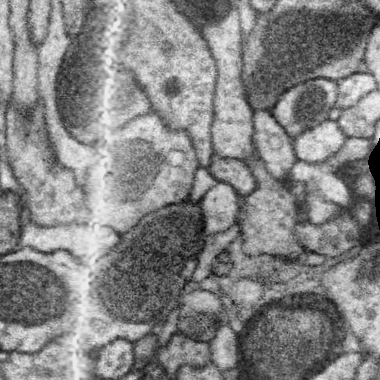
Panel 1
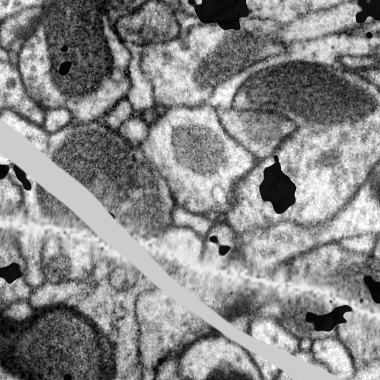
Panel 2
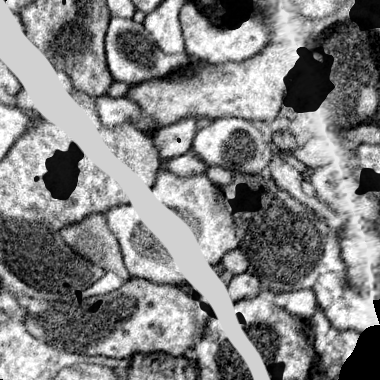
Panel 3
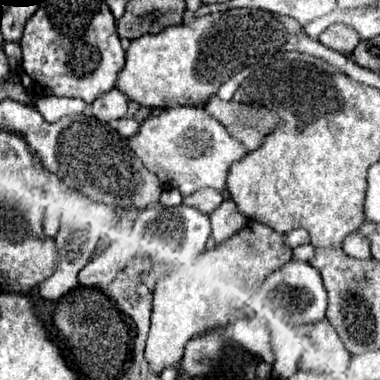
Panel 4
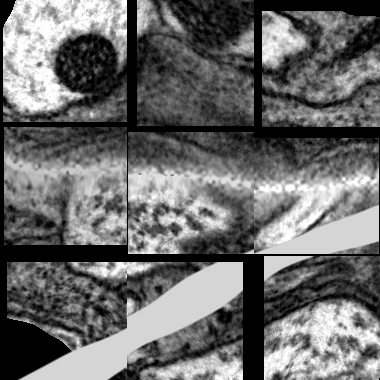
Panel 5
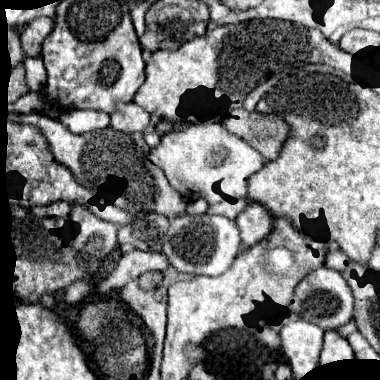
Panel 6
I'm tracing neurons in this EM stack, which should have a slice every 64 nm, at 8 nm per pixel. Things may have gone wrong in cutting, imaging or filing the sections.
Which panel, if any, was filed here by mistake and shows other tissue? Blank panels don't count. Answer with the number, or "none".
5

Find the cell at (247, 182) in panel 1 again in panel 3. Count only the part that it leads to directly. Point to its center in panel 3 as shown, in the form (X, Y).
(172, 139)

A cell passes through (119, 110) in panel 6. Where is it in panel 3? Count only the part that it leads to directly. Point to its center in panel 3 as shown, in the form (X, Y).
(242, 285)

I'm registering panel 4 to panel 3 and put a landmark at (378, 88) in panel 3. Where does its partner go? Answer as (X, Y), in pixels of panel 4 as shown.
(55, 337)

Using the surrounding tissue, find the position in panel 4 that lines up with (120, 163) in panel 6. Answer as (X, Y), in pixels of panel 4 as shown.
(95, 146)

